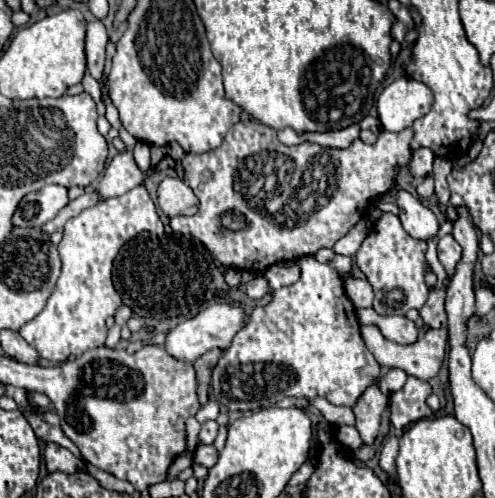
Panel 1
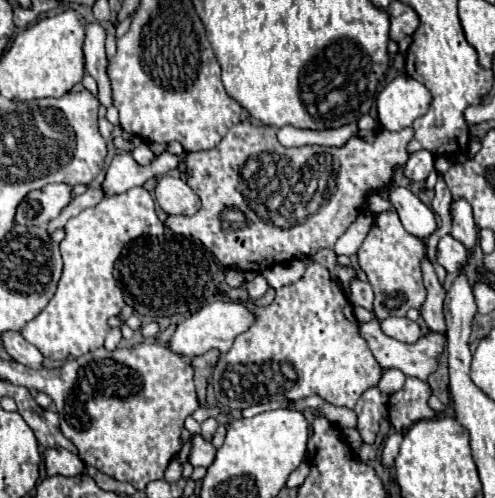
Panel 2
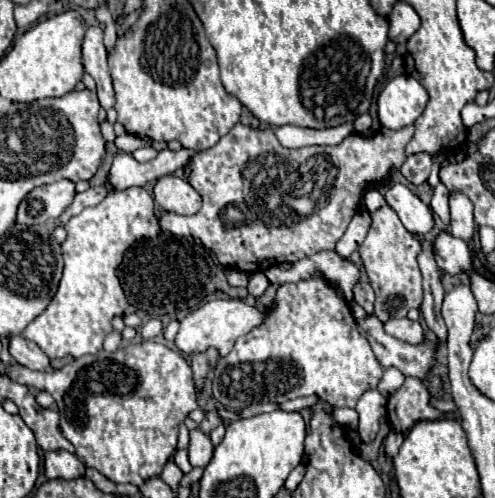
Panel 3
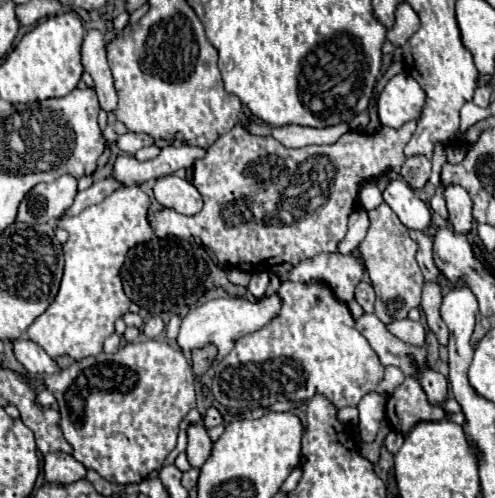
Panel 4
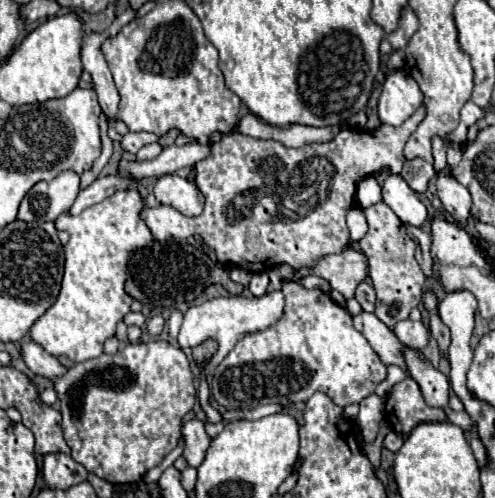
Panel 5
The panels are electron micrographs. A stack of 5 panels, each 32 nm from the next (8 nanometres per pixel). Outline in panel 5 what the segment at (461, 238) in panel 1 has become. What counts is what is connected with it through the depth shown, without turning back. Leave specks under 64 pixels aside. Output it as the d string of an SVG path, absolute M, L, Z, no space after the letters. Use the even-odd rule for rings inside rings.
M446 170L440 172L436 186L438 186L438 196L444 202L444 208L446 208L448 216L460 228L466 228L468 220L470 220L470 206L472 206L468 190L460 182L452 180L452 176L446 174Z

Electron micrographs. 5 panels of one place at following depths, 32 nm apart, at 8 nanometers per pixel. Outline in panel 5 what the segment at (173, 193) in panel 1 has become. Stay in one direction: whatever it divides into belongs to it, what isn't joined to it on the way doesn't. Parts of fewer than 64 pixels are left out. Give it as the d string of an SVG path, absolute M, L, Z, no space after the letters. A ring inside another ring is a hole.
M168 174L156 180L154 196L160 204L172 206L184 216L198 216L204 208L204 196L196 184L176 174Z

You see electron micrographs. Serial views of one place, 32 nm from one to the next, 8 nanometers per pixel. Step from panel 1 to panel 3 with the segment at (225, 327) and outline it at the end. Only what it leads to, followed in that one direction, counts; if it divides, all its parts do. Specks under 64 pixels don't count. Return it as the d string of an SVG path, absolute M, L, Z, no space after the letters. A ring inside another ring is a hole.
M212 300L204 306L200 306L198 310L190 312L178 328L178 334L174 338L174 346L182 352L182 354L196 354L196 352L204 352L210 346L214 346L220 356L226 356L232 350L232 344L236 342L238 336L244 336L244 332L250 332L256 324L260 324L260 320L264 320L264 314L256 308L246 304L244 300Z

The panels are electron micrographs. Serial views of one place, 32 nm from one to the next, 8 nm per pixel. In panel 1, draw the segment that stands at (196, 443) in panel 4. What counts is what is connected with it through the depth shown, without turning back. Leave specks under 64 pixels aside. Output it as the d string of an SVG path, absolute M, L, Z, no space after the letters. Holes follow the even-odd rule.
M198 446L194 452L194 462L212 468L218 462L218 450L214 446Z

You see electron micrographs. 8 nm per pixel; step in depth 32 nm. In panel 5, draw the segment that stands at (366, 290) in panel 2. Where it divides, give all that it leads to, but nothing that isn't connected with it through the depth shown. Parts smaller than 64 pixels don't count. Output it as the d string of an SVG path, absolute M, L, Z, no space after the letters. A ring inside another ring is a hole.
M360 282L356 288L356 300L360 302L364 312L374 312L374 302L376 302L376 294L374 288L366 282Z

